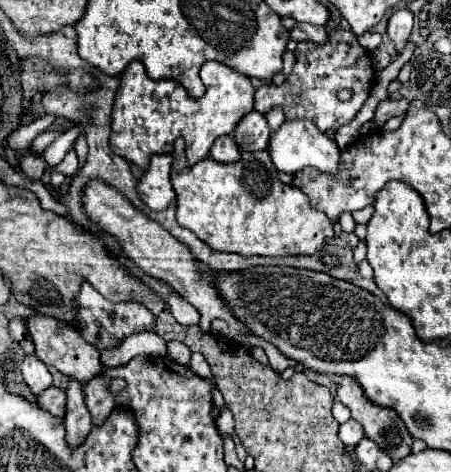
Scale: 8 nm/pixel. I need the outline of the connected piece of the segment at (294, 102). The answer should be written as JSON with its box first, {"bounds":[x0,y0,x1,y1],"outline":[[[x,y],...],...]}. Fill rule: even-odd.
{"bounds":[255,29,373,133],"outline":[[[331,29],[329,43],[299,43],[295,51],[297,63],[283,85],[263,85],[255,91],[255,111],[269,113],[281,107],[285,119],[309,119],[321,133],[339,129],[355,119],[373,85],[373,61],[371,55],[359,45],[357,37],[345,29]],[[339,89],[353,89],[353,97],[343,103],[337,99]]]}

